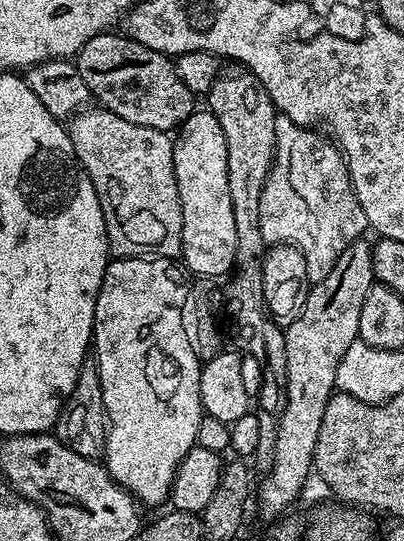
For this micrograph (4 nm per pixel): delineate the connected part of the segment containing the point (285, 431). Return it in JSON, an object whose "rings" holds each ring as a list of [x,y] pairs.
{"rings":[[[365,238],[352,241],[352,245],[340,253],[332,273],[328,273],[324,281],[311,286],[304,309],[300,309],[300,317],[285,328],[288,353],[286,405],[276,435],[274,458],[265,472],[262,492],[256,495],[256,503],[258,499],[262,506],[262,515],[269,521],[289,512],[294,498],[305,489],[306,478],[312,475],[320,421],[324,421],[324,409],[328,409],[328,401],[336,393],[336,369],[340,369],[344,353],[348,353],[353,343],[359,342],[360,309],[364,309],[364,297],[368,297],[376,282],[372,246],[366,242]]]}

